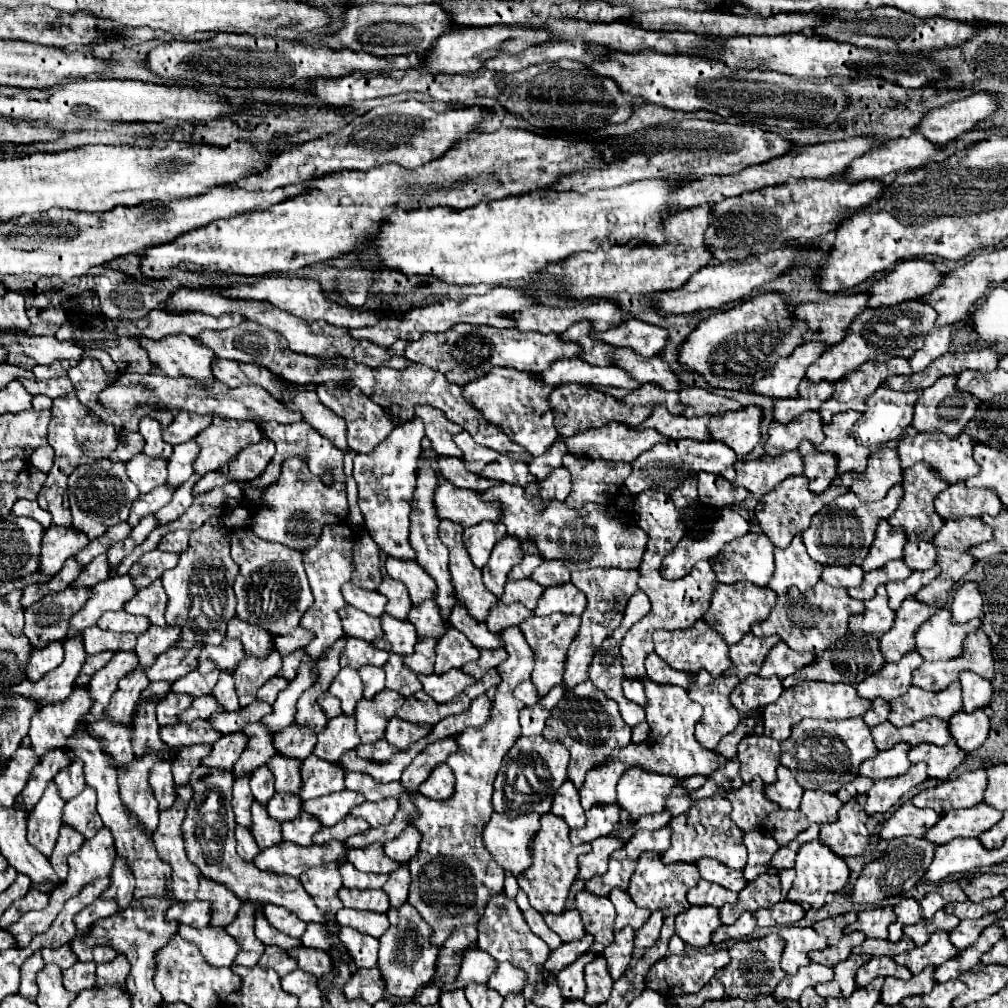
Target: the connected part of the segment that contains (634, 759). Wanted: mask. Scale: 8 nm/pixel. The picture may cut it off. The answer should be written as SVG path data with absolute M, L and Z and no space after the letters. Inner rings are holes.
M648 680L644 684L648 706L644 711L650 732L647 739L640 744L630 744L626 748L618 748L612 756L586 774L586 782L580 788L580 802L584 810L590 810L594 804L612 804L616 800L616 784L624 776L628 768L640 766L646 772L666 774L676 778L688 778L694 774L712 774L720 766L726 764L726 758L714 750L706 750L694 738L694 722L702 718L702 706L688 698L688 692L680 686L660 686ZM654 712L654 714L652 714Z

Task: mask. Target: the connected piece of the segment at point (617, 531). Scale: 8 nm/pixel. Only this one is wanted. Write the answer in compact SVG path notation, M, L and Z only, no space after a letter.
M514 484L494 486L484 494L486 498L500 498L506 506L506 518L502 522L510 536L520 542L532 542L538 546L540 556L548 560L564 560L564 566L572 572L588 568L638 568L642 562L648 534L636 524L622 522L616 514L606 512L606 508L594 508L588 512L588 504L584 504L584 508L572 510L558 500L550 500L544 508L542 498L528 498L524 488Z

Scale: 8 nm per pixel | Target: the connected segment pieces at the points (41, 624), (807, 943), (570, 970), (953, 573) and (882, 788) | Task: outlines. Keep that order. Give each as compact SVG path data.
M74 588L52 592L38 602L38 610L26 608L24 634L34 646L44 646L50 640L62 640L68 632L70 618L82 610L90 598L90 588Z
M782 926L778 934L786 940L786 950L782 954L782 968L786 970L786 974L796 974L798 968L810 964L812 950L822 950L828 946L826 938L810 926Z
M582 954L576 962L566 966L566 970L560 970L556 976L557 984L564 998L584 998L584 966L592 962L596 954Z
M958 518L958 520L946 520L942 530L936 534L934 538L934 544L938 546L938 566L942 568L942 574L930 582L928 586L924 586L916 598L922 600L922 602L928 602L932 606L946 606L948 602L948 594L952 590L952 586L974 566L974 556L970 554L970 548L982 544L982 542L988 542L992 538L992 528L982 520L982 518Z
M912 764L910 770L902 776L896 778L880 778L874 782L874 786L868 792L866 800L866 812L876 814L876 812L888 812L894 804L900 802L904 794L908 794L914 786L922 784L928 778L926 774L926 764Z

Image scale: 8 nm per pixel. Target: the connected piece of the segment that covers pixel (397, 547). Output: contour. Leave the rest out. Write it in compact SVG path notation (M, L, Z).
M412 418L392 430L392 434L382 442L382 446L376 446L370 454L358 454L354 458L354 480L358 482L358 506L364 516L364 524L368 534L374 538L374 542L384 550L388 556L398 560L414 560L416 550L410 544L410 494L414 492L414 470L418 468L418 456L422 454L420 440L424 438L424 426L420 418Z

